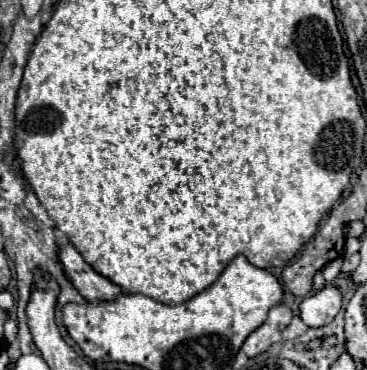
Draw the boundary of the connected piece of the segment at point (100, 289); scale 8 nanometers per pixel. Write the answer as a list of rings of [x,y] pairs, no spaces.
[[[71,244],[59,246],[59,260],[73,286],[89,302],[109,302],[109,298],[117,298],[117,294],[123,292],[109,278],[97,274]]]

